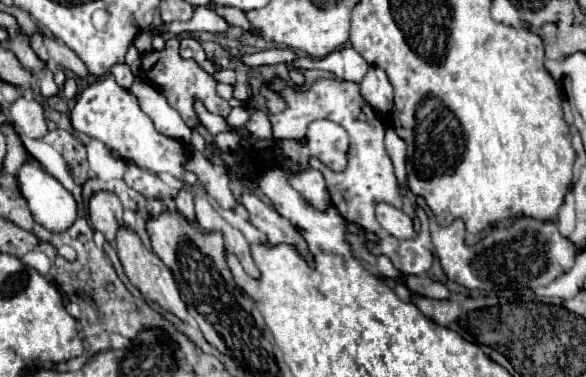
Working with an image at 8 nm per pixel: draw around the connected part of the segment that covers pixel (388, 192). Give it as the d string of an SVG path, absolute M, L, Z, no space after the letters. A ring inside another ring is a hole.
M320 79L308 91L286 89L284 101L288 109L284 109L282 123L274 123L274 139L302 139L302 131L316 121L316 119L330 119L340 123L350 135L350 149L348 149L348 165L344 171L332 171L320 161L310 159L310 167L318 169L330 191L330 199L338 213L348 221L366 231L376 233L378 237L384 235L384 229L376 221L376 205L388 203L396 209L402 207L402 197L398 191L398 181L392 169L392 161L384 149L384 123L376 115L376 111L364 101L360 95L360 85L352 81L338 81L338 79ZM284 129L284 131L278 131Z

